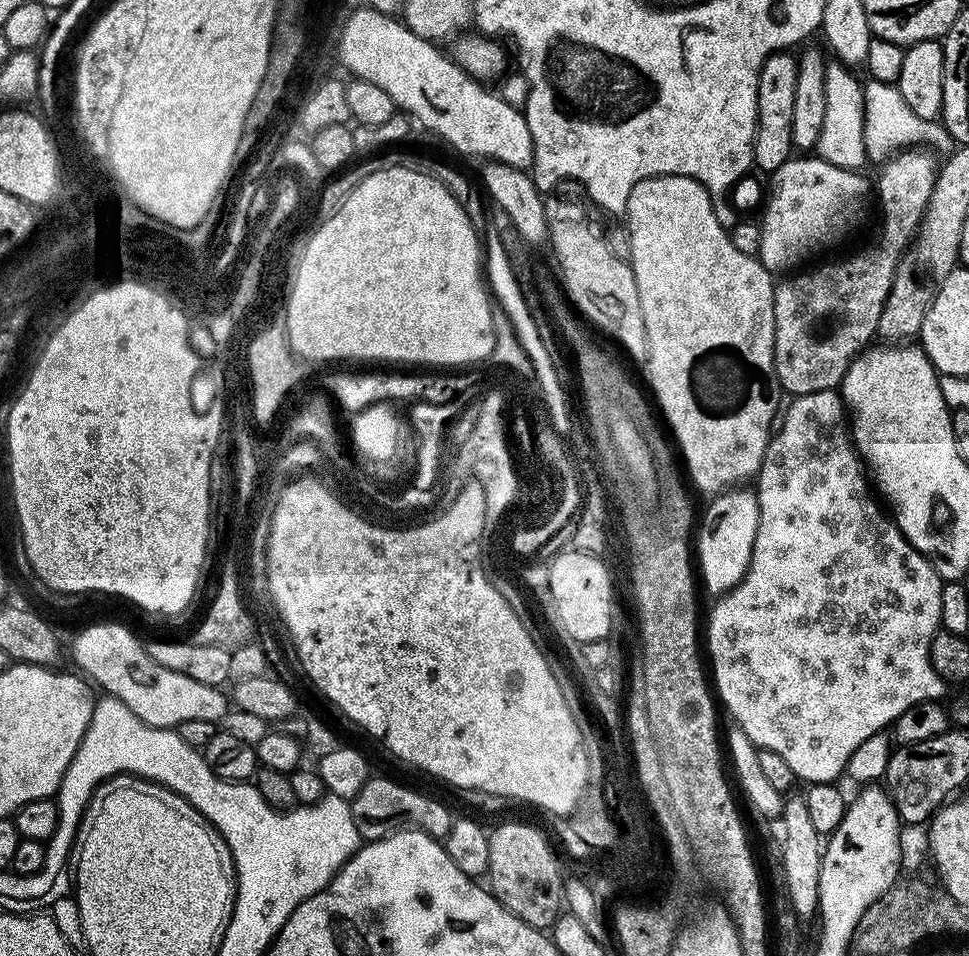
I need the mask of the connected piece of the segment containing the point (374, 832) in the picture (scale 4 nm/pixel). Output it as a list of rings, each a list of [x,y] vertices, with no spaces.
[[[373,775],[358,790],[358,794],[350,801],[352,817],[363,841],[380,840],[383,836],[390,836],[397,830],[415,830],[424,832],[427,836],[443,838],[450,834],[450,826],[454,813],[440,800],[432,796],[423,796],[396,780],[387,780],[384,776]]]

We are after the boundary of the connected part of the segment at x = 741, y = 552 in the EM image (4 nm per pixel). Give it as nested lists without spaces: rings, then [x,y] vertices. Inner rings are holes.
[[[733,486],[719,494],[713,495],[704,512],[704,521],[699,521],[698,535],[694,540],[694,556],[698,561],[698,576],[710,591],[715,594],[729,592],[744,577],[750,566],[754,550],[754,538],[758,534],[758,498],[755,491],[748,486]]]

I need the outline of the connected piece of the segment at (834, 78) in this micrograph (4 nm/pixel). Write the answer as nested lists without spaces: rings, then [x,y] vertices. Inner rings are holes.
[[[836,60],[825,65],[826,119],[822,122],[822,134],[818,134],[814,152],[834,166],[860,170],[868,160],[864,141],[864,90],[861,81],[858,82],[849,72],[847,65]]]

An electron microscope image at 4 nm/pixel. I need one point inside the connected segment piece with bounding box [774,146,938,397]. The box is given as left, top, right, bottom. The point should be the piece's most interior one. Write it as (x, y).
(823, 318)

